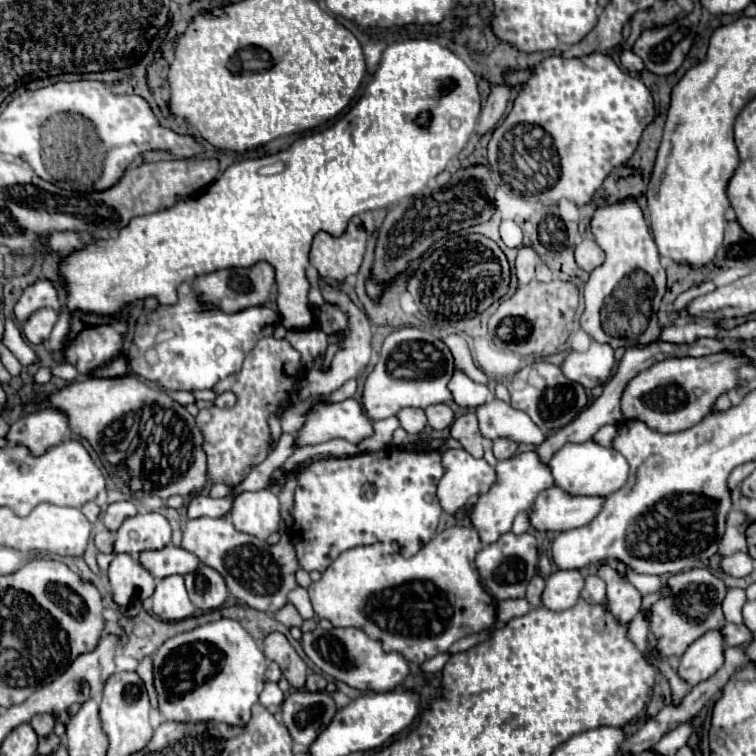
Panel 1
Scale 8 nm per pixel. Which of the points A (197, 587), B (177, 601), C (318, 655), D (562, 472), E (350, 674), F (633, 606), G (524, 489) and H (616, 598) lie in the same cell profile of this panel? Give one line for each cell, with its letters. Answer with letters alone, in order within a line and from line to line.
A
B
C E
D
F H
G

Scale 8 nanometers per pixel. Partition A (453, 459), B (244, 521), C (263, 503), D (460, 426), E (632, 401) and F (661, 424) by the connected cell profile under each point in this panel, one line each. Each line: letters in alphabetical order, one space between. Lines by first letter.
A
B C
D
E F

